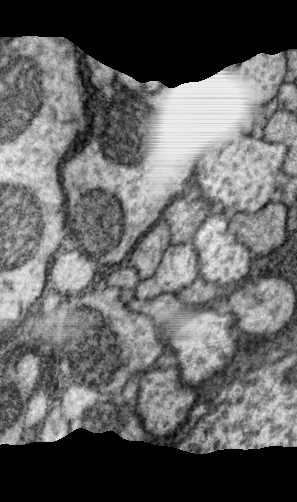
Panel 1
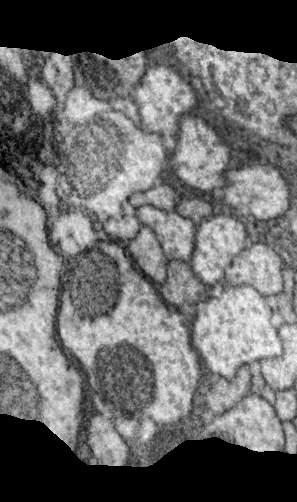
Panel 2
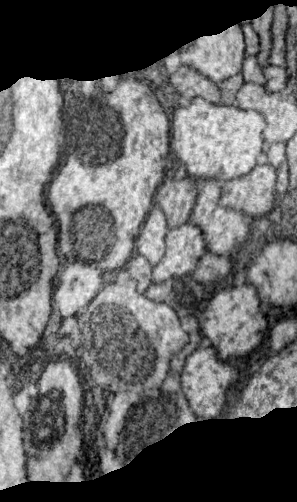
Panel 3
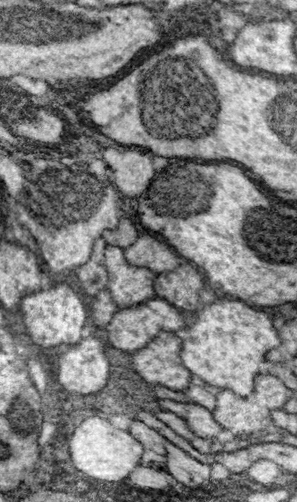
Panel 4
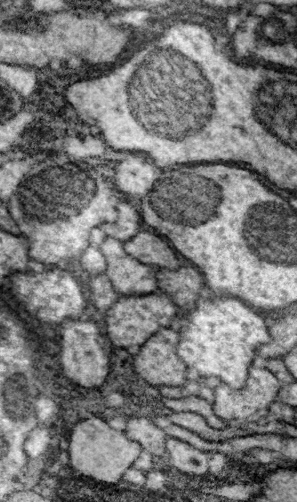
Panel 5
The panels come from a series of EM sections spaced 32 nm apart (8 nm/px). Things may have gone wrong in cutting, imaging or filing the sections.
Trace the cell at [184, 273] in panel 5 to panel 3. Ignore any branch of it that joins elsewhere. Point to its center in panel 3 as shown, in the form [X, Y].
[177, 199]

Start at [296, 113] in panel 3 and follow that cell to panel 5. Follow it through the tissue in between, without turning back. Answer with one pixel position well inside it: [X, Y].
[252, 403]

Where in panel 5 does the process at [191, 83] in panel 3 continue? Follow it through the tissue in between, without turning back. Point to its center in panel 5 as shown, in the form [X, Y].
[288, 332]

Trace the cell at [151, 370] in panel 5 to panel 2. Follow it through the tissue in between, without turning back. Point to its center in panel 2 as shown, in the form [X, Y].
[260, 266]

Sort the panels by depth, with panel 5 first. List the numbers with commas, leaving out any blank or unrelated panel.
5, 2, 1, 4, 3

